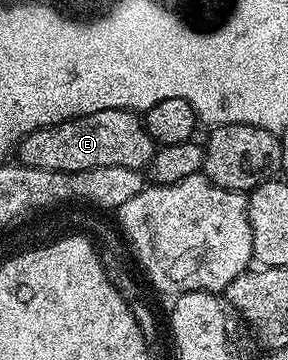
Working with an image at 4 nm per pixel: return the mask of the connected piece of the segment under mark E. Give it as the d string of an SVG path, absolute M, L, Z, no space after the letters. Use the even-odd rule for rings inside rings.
M110 108L81 118L71 118L57 126L35 130L30 137L20 142L18 162L30 168L57 170L67 174L111 166L143 171L151 163L157 149L157 143L148 135L139 113Z

